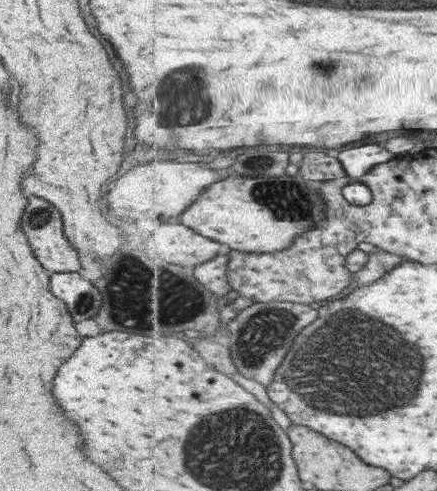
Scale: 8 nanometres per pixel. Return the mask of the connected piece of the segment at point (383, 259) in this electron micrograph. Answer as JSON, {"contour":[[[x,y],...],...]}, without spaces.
{"contour":[[[381,249],[373,250],[367,257],[368,263],[366,263],[366,267],[355,274],[357,287],[374,284],[384,274],[388,274],[392,268],[400,266],[402,262],[406,262],[403,256]]]}

